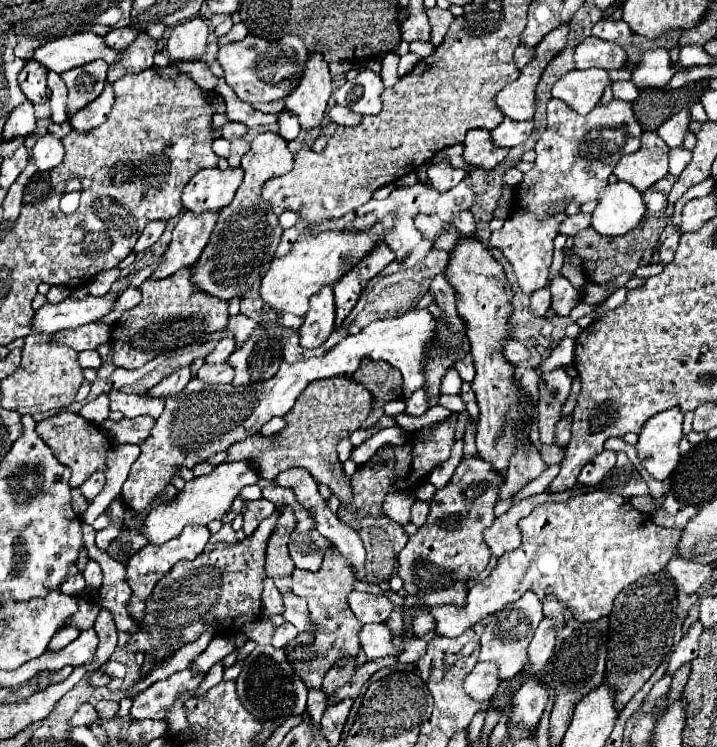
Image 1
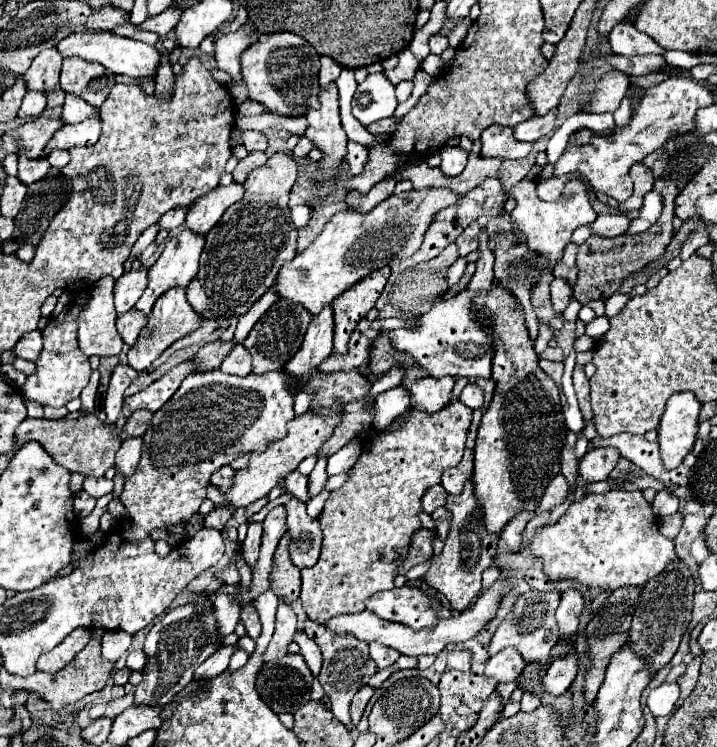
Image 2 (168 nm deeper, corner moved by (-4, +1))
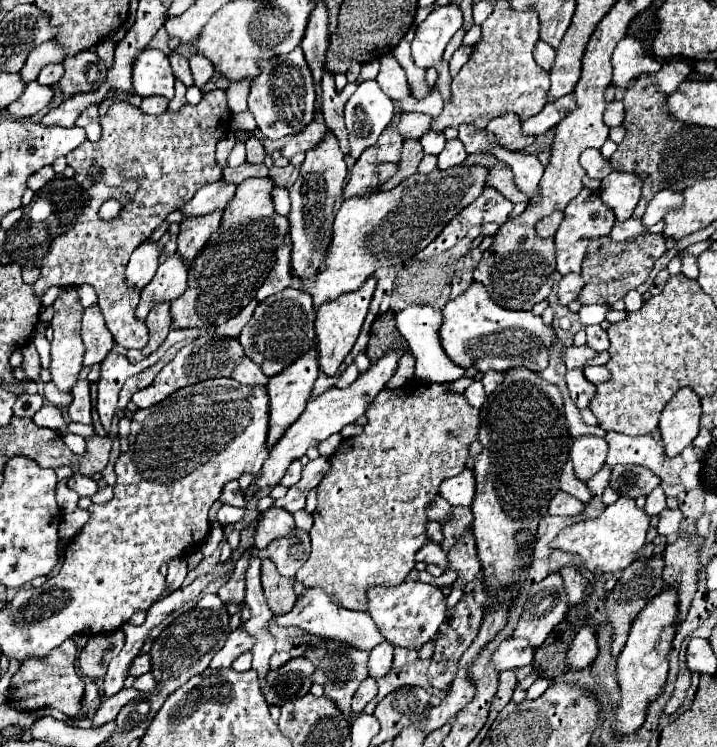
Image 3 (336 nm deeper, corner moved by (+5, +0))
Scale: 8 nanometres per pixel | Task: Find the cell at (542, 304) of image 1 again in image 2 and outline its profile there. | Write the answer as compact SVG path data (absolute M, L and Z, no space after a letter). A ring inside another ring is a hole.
M556 278L552 282L552 286L550 286L550 294L552 294L554 310L556 312L564 312L566 306L570 304L570 298L572 298L572 286L564 278Z

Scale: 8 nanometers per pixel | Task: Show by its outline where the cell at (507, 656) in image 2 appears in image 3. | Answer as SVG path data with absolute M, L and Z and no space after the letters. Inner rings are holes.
M507 639L495 649L495 653L491 657L491 665L497 671L517 669L517 667L523 667L523 665L531 665L533 653L535 651L527 645L527 641L523 641L523 639Z

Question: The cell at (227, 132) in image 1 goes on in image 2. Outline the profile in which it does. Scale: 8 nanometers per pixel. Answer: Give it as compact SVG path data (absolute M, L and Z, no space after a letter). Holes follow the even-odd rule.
M248 130L248 132L242 134L242 142L244 142L244 148L246 148L248 152L254 152L254 150L264 152L264 150L268 148L268 138L266 138L264 134L252 132L252 130Z

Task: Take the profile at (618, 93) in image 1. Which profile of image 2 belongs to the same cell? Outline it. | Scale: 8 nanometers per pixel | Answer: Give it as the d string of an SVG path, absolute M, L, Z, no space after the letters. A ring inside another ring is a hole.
M630 86L620 108L614 112L614 120L616 120L616 126L626 126L630 122L630 116L632 116L632 110L630 110L630 100L632 100L632 94L636 92L636 86Z

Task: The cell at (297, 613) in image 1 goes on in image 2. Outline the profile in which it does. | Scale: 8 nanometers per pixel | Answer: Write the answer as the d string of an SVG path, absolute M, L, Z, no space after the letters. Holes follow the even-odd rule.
M308 620L304 624L304 632L308 634L308 638L312 638L320 650L322 650L322 656L324 656L324 662L322 662L322 670L318 674L318 680L326 692L326 696L330 698L330 708L332 708L332 714L348 728L348 730L354 730L352 728L352 722L350 722L350 702L352 702L352 696L368 684L370 676L376 674L376 664L374 660L370 658L368 654L368 644L364 644L362 640L354 640L352 636L338 636L334 632L330 632L326 626L318 624L318 622L312 622Z

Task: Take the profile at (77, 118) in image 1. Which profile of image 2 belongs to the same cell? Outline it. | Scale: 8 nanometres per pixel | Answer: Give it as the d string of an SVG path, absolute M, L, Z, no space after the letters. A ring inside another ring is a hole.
M84 120L80 124L66 124L56 132L56 136L42 150L42 158L46 158L52 150L70 150L74 146L92 146L100 136L100 120Z

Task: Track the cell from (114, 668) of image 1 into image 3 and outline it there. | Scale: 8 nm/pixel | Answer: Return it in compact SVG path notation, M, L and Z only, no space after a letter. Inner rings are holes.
M145 673L145 675L141 675L141 677L137 677L135 679L135 683L133 683L133 687L137 689L137 691L145 691L145 693L153 693L155 691L155 679L149 675L149 673Z

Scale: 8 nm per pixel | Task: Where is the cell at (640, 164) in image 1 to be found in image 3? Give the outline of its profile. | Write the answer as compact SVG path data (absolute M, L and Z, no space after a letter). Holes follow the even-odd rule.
M613 171L601 181L601 201L613 209L615 219L625 221L631 217L635 205L641 199L641 177L635 173Z

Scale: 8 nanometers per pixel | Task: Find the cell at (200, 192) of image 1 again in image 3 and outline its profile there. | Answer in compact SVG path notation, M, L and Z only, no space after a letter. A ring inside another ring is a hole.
M213 211L199 217L187 217L179 223L179 235L177 235L177 251L185 257L187 263L195 259L195 255L203 249L209 235L219 227L221 211Z

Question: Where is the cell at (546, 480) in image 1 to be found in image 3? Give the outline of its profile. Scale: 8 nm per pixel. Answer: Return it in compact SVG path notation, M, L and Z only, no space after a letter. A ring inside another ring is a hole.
M583 305L578 311L579 322L583 326L600 324L605 319L605 313L612 310L610 305Z

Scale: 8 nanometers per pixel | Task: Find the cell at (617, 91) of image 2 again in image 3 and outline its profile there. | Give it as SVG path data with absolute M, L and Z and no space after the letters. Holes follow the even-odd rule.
M609 101L605 109L605 123L607 127L615 127L623 123L623 103L621 101Z

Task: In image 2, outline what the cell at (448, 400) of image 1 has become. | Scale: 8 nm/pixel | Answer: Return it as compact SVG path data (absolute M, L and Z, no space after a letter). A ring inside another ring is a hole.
M470 382L462 394L460 394L460 402L464 402L468 408L476 410L476 408L482 408L484 404L484 392L480 386L476 386L476 382Z

